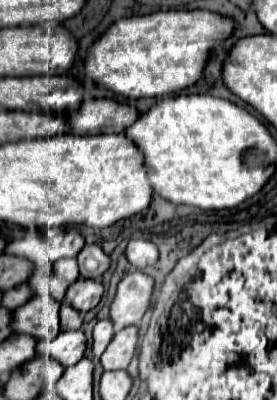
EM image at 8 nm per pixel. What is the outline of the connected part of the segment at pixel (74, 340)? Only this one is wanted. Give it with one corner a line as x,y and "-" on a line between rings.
82,329
62,331
58,339
38,343
38,355
48,353
56,361
60,361
64,367
78,363
84,357
84,351
86,351
86,335

